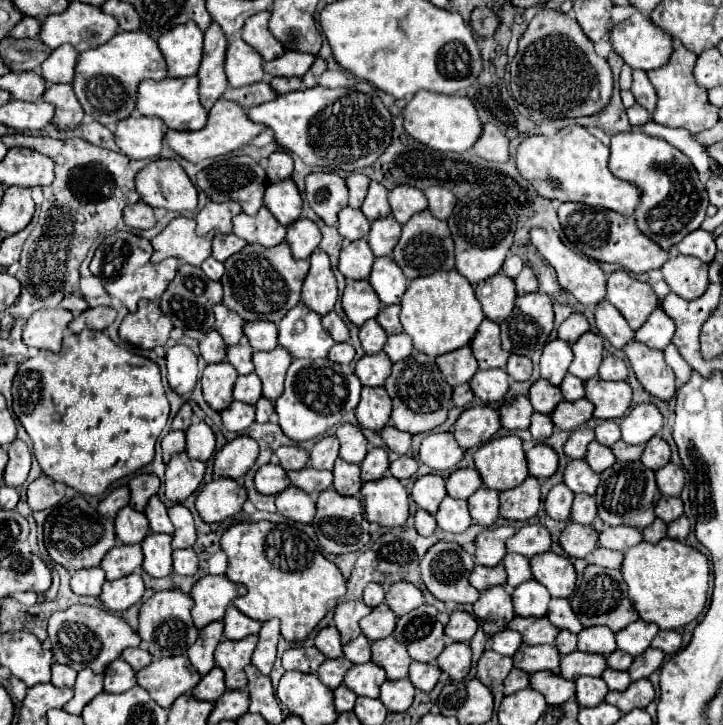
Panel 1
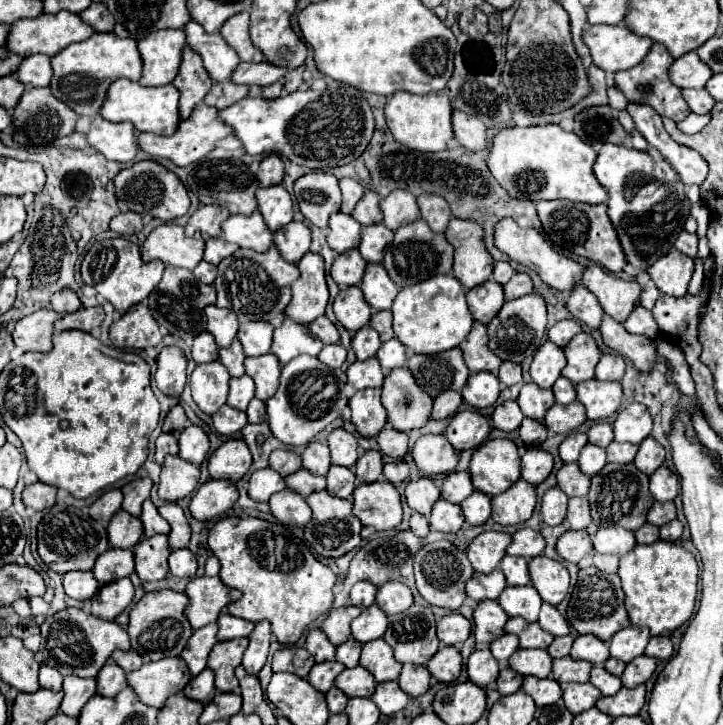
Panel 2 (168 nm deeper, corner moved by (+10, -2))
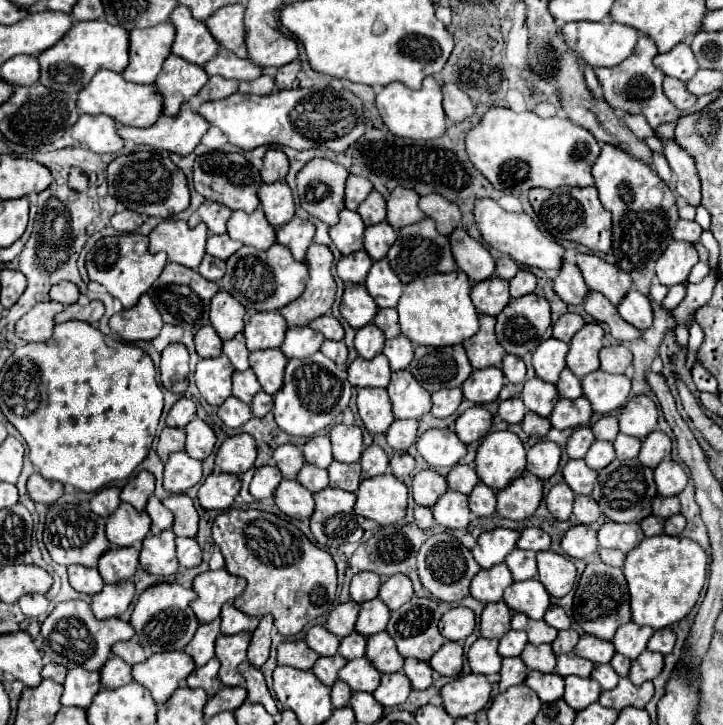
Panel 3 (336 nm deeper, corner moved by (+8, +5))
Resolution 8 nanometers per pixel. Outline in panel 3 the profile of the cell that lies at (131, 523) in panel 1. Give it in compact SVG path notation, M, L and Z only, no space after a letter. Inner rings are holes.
M120 504L106 520L106 538L114 546L136 546L150 532L150 516L130 504Z

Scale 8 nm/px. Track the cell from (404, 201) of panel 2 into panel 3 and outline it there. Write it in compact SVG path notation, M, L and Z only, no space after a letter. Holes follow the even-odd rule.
M396 188L390 196L388 196L388 224L392 224L396 230L408 226L408 224L416 224L424 218L424 214L418 208L418 198L416 192L408 190L408 188Z

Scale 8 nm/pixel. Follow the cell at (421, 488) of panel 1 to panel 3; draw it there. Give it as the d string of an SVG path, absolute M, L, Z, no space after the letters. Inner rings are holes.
M422 470L414 476L412 482L412 496L416 500L416 504L420 506L428 506L432 508L436 504L436 500L448 490L446 486L446 478L442 474L438 474L436 470Z

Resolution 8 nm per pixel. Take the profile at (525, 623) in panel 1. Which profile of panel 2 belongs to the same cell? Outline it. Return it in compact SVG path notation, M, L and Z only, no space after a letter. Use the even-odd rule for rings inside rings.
M514 617L508 619L506 633L514 633L520 639L520 647L528 649L528 647L538 647L538 649L548 649L548 645L552 643L552 635L546 633L538 623L526 623L526 619L522 617Z

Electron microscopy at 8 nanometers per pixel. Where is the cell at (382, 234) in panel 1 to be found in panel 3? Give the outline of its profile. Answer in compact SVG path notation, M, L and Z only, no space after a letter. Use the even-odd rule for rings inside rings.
M388 222L366 226L364 250L370 254L370 258L382 260L382 258L386 258L390 246L396 242L396 238L398 238L398 232Z

